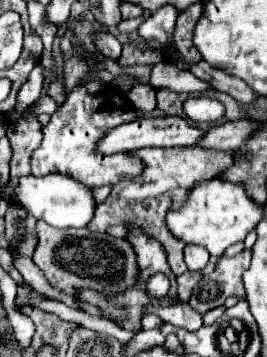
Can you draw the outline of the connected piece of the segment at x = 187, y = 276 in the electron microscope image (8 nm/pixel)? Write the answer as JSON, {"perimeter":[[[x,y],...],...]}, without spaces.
{"perimeter":[[[185,272],[185,274],[177,276],[177,296],[181,302],[189,300],[189,294],[199,280],[201,280],[201,272]]]}

